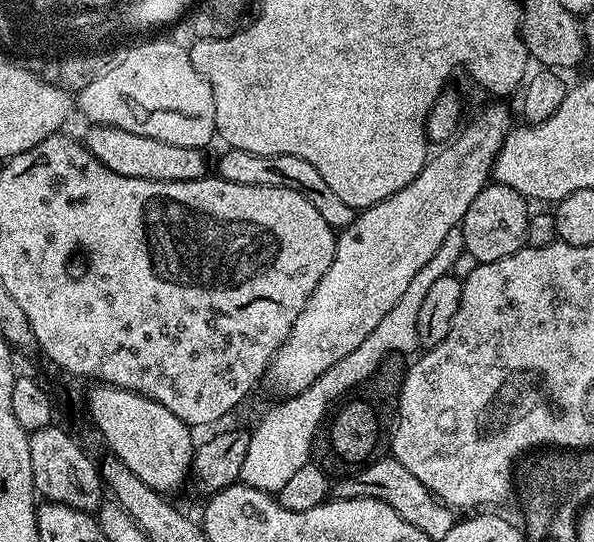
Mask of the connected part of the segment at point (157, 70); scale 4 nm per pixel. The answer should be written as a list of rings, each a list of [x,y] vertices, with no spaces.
[[[153,39],[131,47],[121,62],[118,62],[117,70],[104,79],[98,79],[86,94],[80,96],[78,100],[82,102],[82,106],[78,111],[81,117],[91,119],[91,124],[100,127],[115,127],[128,133],[140,133],[140,137],[152,137],[168,145],[209,148],[209,143],[216,139],[216,105],[212,101],[212,89],[208,81],[200,73],[196,73],[185,46],[181,47],[170,39]]]

